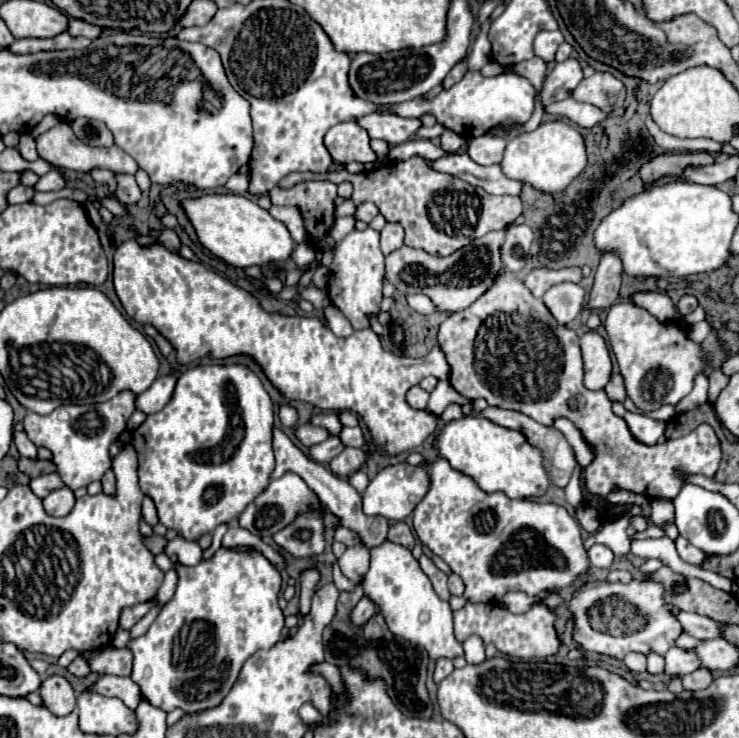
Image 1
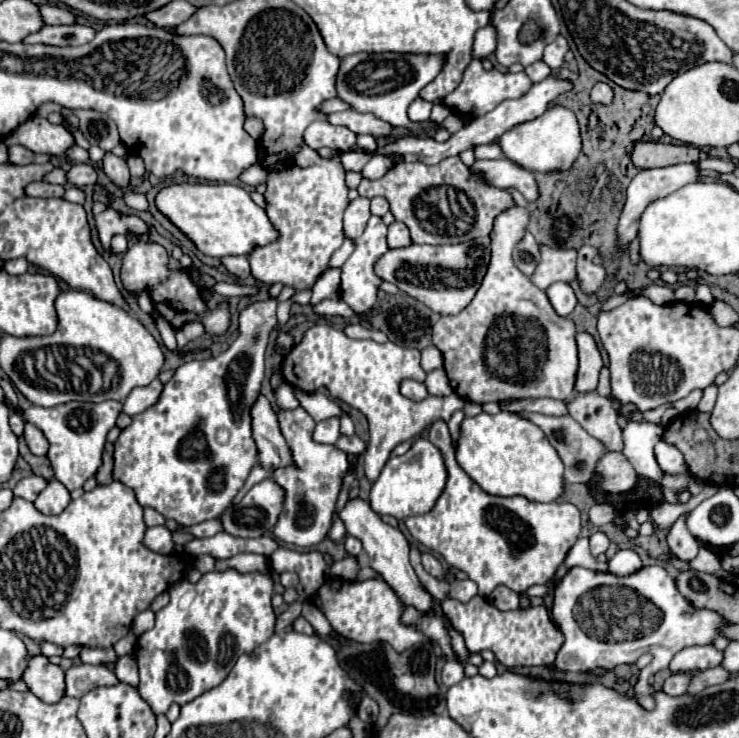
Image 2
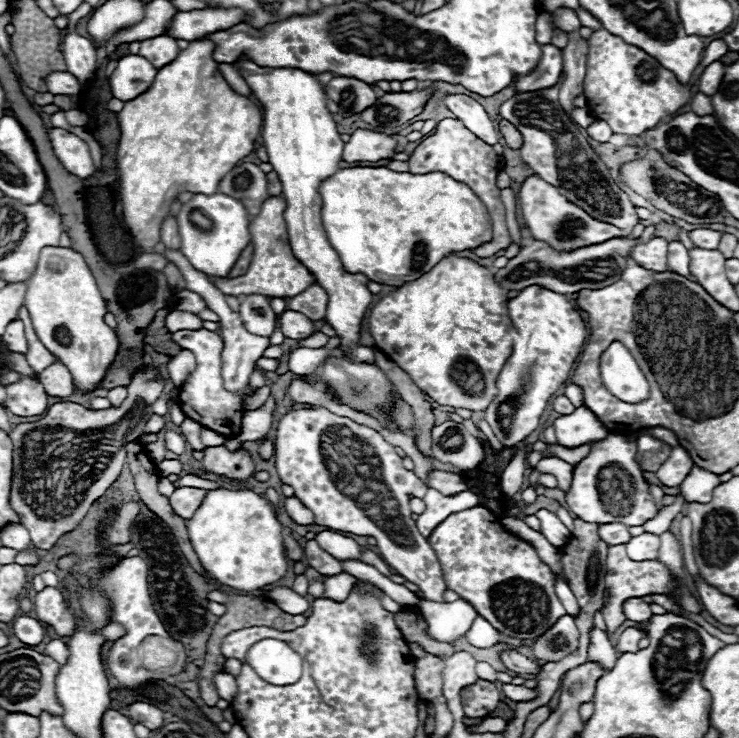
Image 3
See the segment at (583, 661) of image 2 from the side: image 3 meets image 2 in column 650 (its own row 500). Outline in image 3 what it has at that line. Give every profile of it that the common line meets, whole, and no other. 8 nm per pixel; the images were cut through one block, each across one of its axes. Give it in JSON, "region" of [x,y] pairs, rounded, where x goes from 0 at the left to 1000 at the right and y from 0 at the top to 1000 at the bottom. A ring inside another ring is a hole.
{"region":[[[823,588],[812,599],[801,599],[798,615],[777,631],[774,659],[766,667],[769,688],[793,707],[823,710],[842,707],[866,713],[888,699],[888,683],[861,626],[861,596],[847,596],[839,588]]]}

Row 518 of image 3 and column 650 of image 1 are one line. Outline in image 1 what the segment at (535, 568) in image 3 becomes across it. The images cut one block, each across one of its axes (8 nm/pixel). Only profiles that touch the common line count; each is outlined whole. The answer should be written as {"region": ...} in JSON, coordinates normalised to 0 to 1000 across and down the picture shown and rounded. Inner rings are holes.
{"region":[[[682,366],[682,371],[674,374],[668,388],[655,401],[650,401],[639,415],[614,423],[609,431],[598,436],[593,450],[593,466],[606,485],[606,493],[612,499],[609,520],[617,526],[620,534],[636,542],[655,539],[663,550],[706,558],[736,577],[747,577],[752,566],[769,566],[785,583],[788,593],[804,612],[804,623],[790,634],[790,653],[793,661],[806,672],[820,675],[828,664],[853,664],[858,669],[871,669],[877,675],[909,678],[920,667],[920,659],[928,659],[928,645],[947,642],[955,648],[966,648],[972,637],[977,621],[974,599],[958,575],[947,575],[934,588],[915,596],[901,596],[899,602],[877,604],[861,596],[844,566],[828,558],[828,545],[820,537],[820,531],[817,528],[804,531],[790,526],[788,482],[779,450],[755,439],[736,415],[736,409],[723,404],[720,396],[706,385],[706,379],[701,379],[687,366]]]}

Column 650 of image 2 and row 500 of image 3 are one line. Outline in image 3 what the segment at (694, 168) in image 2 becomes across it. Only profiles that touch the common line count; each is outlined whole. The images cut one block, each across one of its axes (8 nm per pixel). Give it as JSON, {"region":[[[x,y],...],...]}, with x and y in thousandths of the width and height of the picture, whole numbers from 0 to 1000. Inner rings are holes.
{"region":[[[238,661],[235,669],[230,672],[230,686],[241,699],[254,705],[273,683],[276,672],[279,672],[279,664],[273,661]]]}

